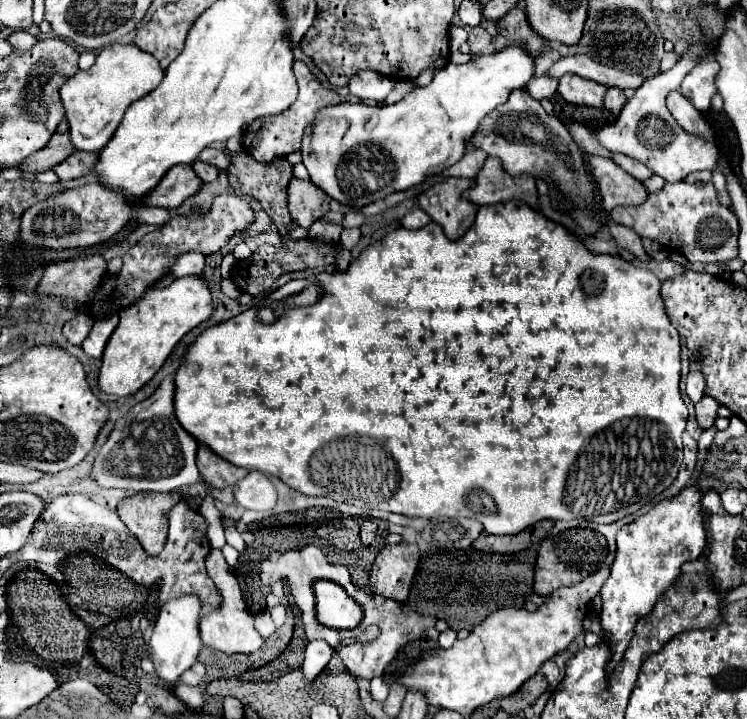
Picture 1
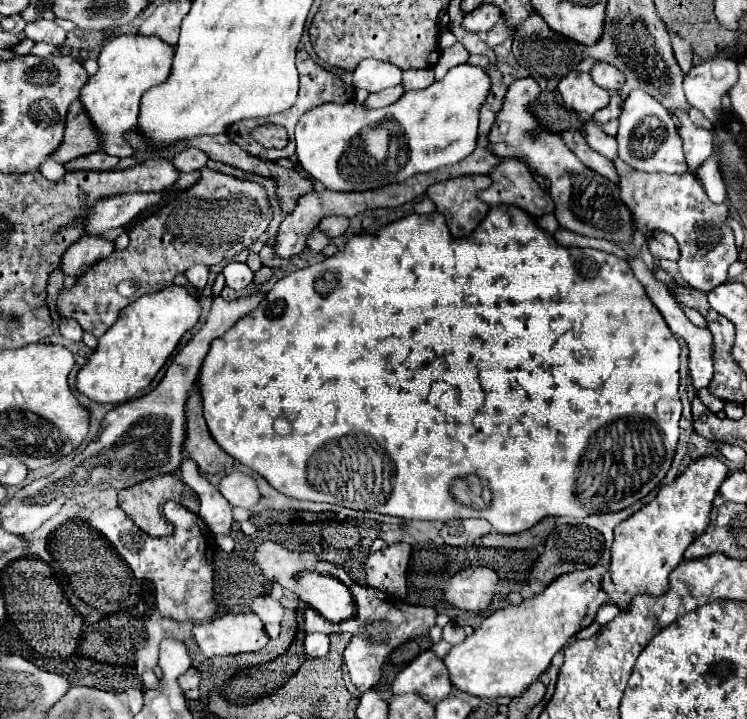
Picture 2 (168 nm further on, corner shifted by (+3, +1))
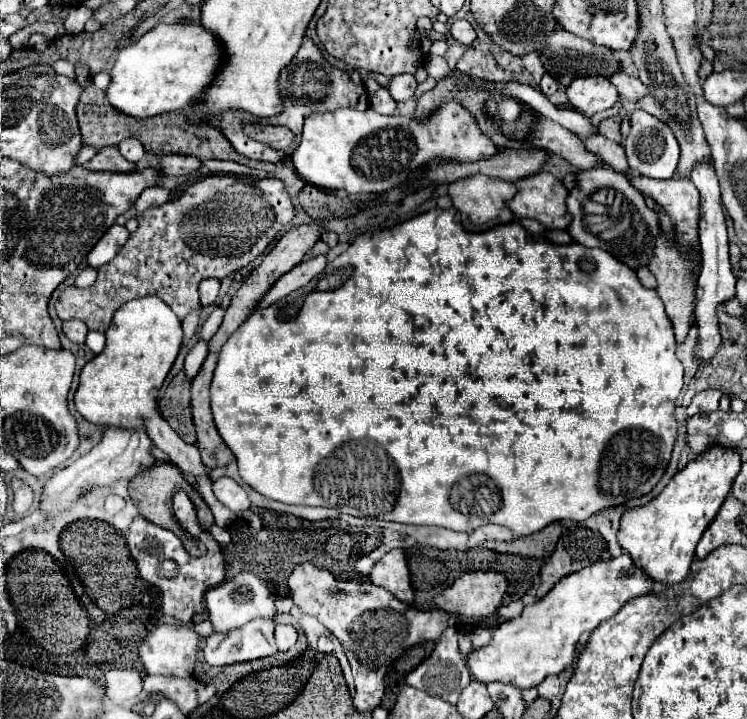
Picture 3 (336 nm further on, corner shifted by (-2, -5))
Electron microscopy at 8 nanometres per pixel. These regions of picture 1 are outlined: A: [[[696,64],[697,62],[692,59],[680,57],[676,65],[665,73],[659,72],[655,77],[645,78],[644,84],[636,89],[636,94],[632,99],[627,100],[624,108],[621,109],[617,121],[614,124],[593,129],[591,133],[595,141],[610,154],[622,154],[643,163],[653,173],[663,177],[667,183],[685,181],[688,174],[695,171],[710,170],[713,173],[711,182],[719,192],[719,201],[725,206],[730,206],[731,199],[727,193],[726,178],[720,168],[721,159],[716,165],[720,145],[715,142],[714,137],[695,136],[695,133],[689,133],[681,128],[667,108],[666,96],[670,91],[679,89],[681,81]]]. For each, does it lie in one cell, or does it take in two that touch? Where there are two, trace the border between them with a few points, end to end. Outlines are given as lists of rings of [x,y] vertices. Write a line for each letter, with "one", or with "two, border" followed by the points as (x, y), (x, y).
A: one

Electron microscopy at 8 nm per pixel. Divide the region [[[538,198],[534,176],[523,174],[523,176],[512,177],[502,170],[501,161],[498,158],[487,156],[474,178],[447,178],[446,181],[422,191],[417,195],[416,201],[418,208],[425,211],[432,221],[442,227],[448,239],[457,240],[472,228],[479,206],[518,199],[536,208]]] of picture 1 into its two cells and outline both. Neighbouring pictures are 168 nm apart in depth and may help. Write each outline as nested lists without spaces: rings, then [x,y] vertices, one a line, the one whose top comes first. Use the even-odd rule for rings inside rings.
[[[486,157],[473,182],[473,186],[462,194],[462,198],[471,201],[473,205],[494,205],[518,199],[532,208],[538,207],[536,178],[529,174],[516,177],[508,175],[502,170],[501,161],[496,157]]]
[[[452,177],[417,195],[418,208],[442,227],[448,239],[460,239],[472,228],[479,206],[463,199],[462,194],[473,184],[473,178]]]

